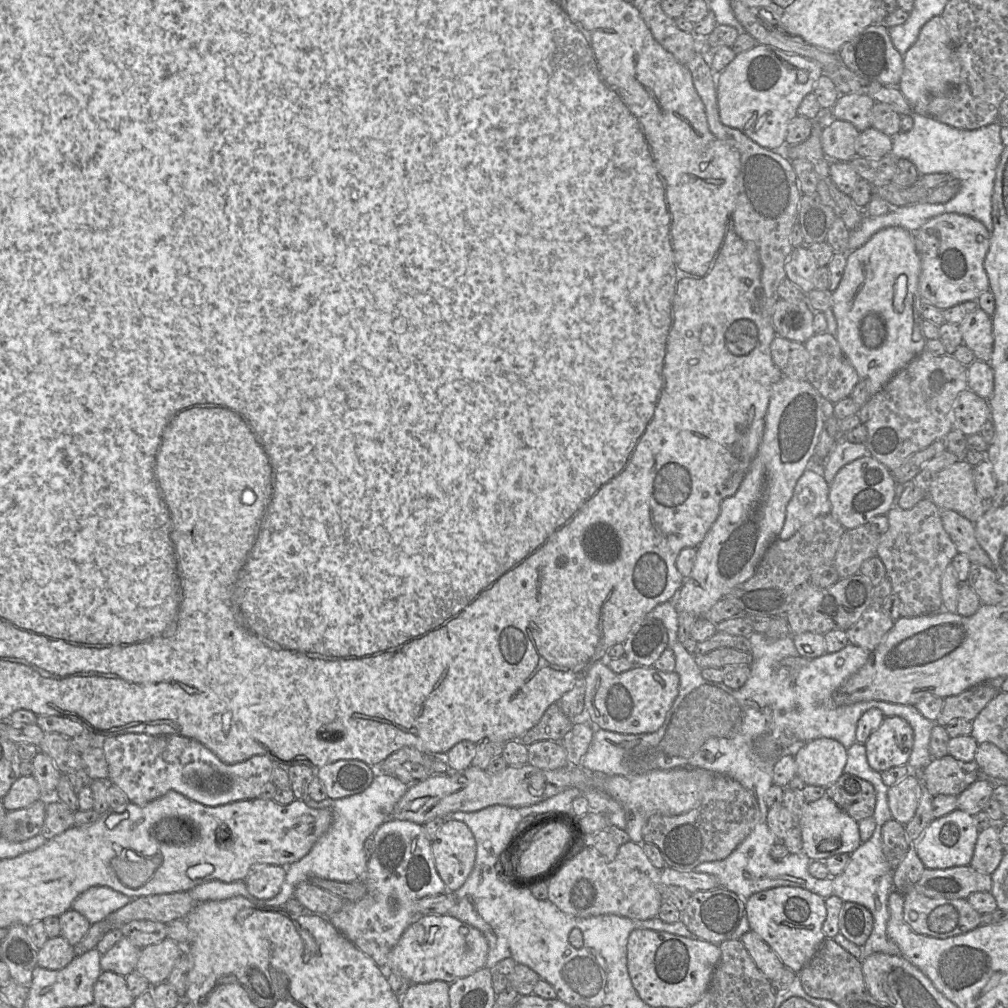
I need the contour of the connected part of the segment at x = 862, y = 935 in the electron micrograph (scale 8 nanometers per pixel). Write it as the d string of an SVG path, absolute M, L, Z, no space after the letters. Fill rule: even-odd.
M844 902L839 914L839 932L857 946L864 946L868 940L874 919L871 912L855 902Z

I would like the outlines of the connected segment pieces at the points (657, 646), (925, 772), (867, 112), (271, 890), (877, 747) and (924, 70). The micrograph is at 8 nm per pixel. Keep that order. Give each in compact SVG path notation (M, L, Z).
M646 615L635 624L624 643L624 656L634 666L651 667L668 647L668 634L663 622Z
M947 754L933 758L920 772L920 780L934 797L960 795L978 780L979 767L975 761L963 762Z
M845 94L845 95L840 95L834 104L834 106L831 108L829 111L823 111L823 112L830 112L831 114L831 119L839 119L839 120L844 120L852 123L856 129L859 132L863 132L867 128L872 127L872 108L875 104L875 100L873 96L866 95L866 94Z
M261 866L254 869L245 880L248 892L258 900L274 898L286 878L286 867Z
M885 717L865 743L867 761L877 772L908 764L914 742L910 724L901 717Z
M934 16L922 26L916 42L903 56L903 65L903 74L897 87L913 112L928 115L930 101L937 96L947 95L954 89L961 72L961 64L942 16Z

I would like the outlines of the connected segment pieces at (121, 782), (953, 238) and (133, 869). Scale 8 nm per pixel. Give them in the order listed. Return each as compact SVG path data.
M128 733L100 742L108 763L109 784L121 789L131 803L139 806L171 790L209 807L259 798L262 787L271 781L275 766L263 755L226 764L199 741L178 735Z
M943 213L914 230L913 236L921 261L918 285L923 301L945 310L962 302L977 301L982 292L989 290L984 259L991 233L982 222L968 215Z
M127 850L127 857L124 853L112 860L112 867L116 872L119 881L126 887L137 889L144 886L160 867L160 859L153 862L150 858L143 858Z

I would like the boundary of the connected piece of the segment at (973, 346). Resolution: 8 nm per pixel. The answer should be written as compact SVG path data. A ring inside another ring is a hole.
M980 307L969 312L958 324L962 342L974 354L975 360L989 362L992 355L992 318Z

